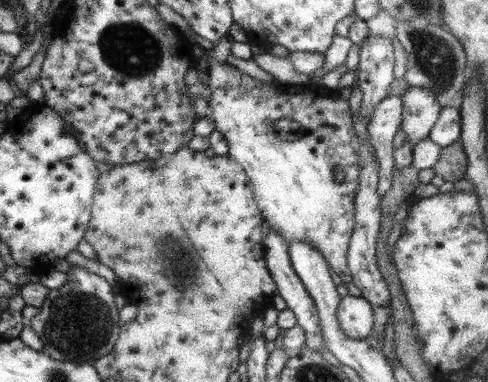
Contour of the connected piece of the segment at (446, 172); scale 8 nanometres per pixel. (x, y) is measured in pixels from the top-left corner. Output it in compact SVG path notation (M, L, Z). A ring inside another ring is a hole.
M460 140L441 148L438 163L433 169L436 176L441 177L444 182L455 183L465 178L468 161Z

